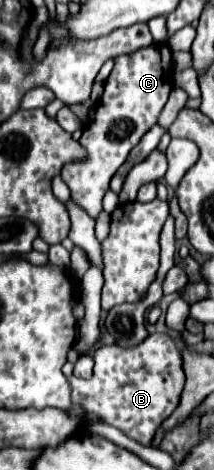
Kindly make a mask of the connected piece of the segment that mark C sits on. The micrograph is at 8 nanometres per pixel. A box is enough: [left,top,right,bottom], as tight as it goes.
[61,45,173,219]

